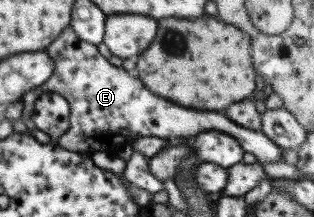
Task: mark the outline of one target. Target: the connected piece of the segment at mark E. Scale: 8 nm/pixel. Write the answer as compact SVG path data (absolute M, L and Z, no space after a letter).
M69 27L67 31L63 31L63 35L59 35L59 39L55 39L47 47L47 53L55 63L55 70L43 85L34 87L23 97L24 109L20 118L28 127L28 134L41 144L51 144L53 140L47 133L38 129L31 116L37 98L42 93L53 91L69 102L69 127L65 134L55 141L57 146L65 150L84 155L102 151L117 153L121 147L133 145L137 138L154 136L165 140L184 140L191 135L217 127L219 131L233 135L233 139L245 147L247 153L255 155L262 164L284 161L283 148L266 137L262 131L247 130L231 123L223 111L219 111L219 115L211 111L193 111L177 107L175 103L157 97L145 87L141 78L111 65L99 54L97 46L77 39L75 31Z

